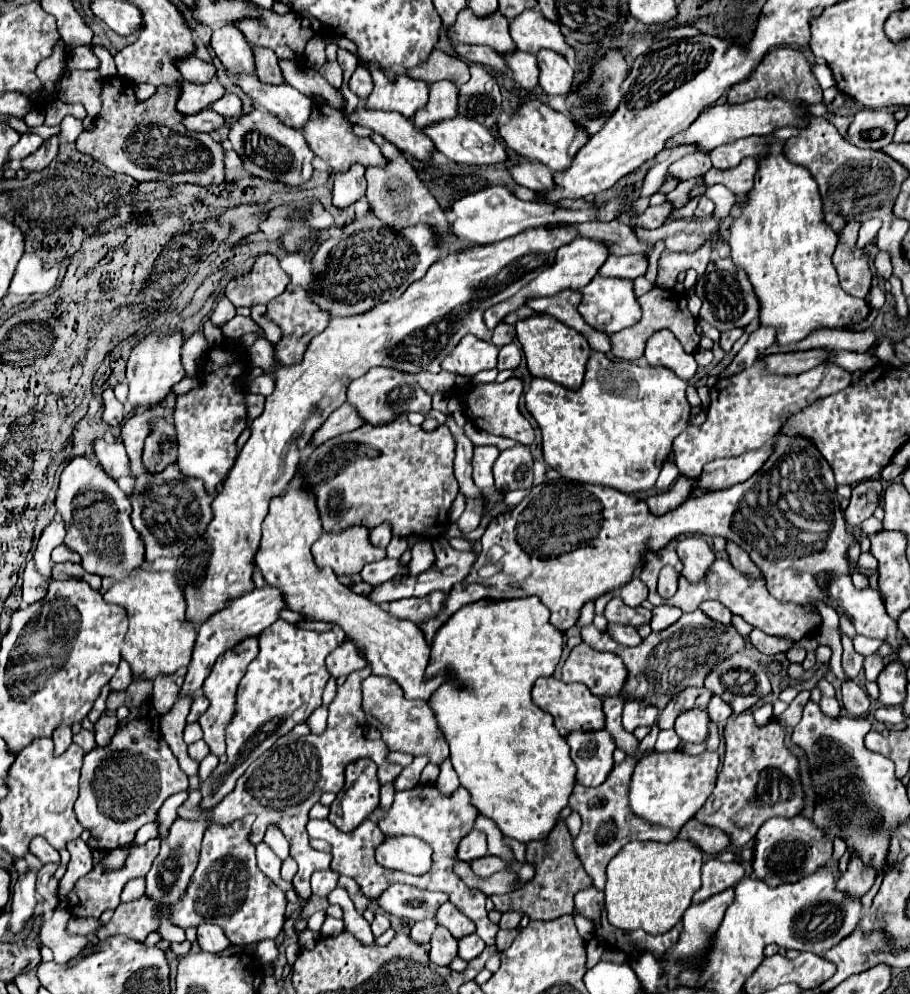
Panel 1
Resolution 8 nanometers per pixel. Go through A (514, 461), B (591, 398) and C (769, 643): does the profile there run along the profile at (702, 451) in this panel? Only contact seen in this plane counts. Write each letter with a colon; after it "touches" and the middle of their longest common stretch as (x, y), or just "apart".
A: apart
B: touches (676, 436)
C: apart

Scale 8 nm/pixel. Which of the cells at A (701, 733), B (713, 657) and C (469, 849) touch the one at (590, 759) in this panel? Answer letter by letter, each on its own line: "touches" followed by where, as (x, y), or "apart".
A: apart
B: touches (610, 735)
C: apart

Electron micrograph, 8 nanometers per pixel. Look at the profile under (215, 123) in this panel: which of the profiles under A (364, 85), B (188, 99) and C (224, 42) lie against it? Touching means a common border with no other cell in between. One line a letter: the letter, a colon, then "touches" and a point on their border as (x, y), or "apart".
A: apart
B: touches (198, 112)
C: apart

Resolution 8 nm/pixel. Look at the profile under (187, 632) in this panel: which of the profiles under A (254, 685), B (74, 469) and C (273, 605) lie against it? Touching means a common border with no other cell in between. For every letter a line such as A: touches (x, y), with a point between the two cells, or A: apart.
A: apart
B: touches (126, 576)
C: touches (192, 648)

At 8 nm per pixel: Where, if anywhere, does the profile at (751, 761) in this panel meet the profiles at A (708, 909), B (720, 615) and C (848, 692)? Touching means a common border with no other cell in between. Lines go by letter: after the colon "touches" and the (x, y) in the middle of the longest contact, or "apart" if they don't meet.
A: apart
B: apart
C: apart

